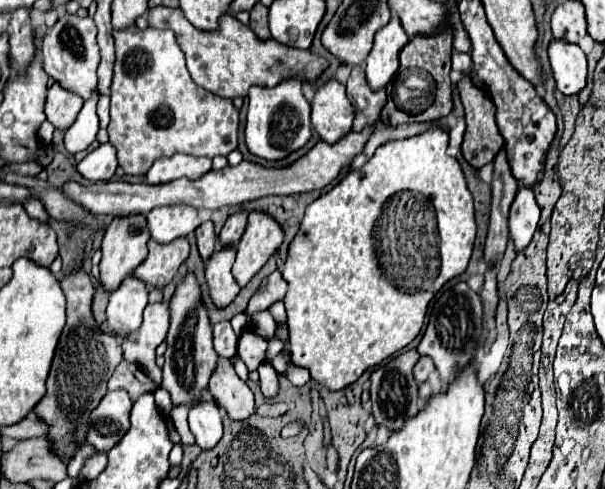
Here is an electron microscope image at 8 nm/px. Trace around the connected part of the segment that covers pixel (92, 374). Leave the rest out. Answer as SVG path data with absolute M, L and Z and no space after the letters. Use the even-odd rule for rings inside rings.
M74 269L68 277L62 277L60 281L68 301L68 307L66 307L68 319L60 335L60 343L56 347L52 369L46 381L46 395L34 409L38 417L50 423L48 437L52 439L56 453L70 459L76 447L84 445L88 413L106 395L106 383L112 377L116 365L122 361L122 349L120 349L120 341L114 335L102 335L98 325L94 323L94 317L90 311L94 287L90 283L90 277L82 269Z

